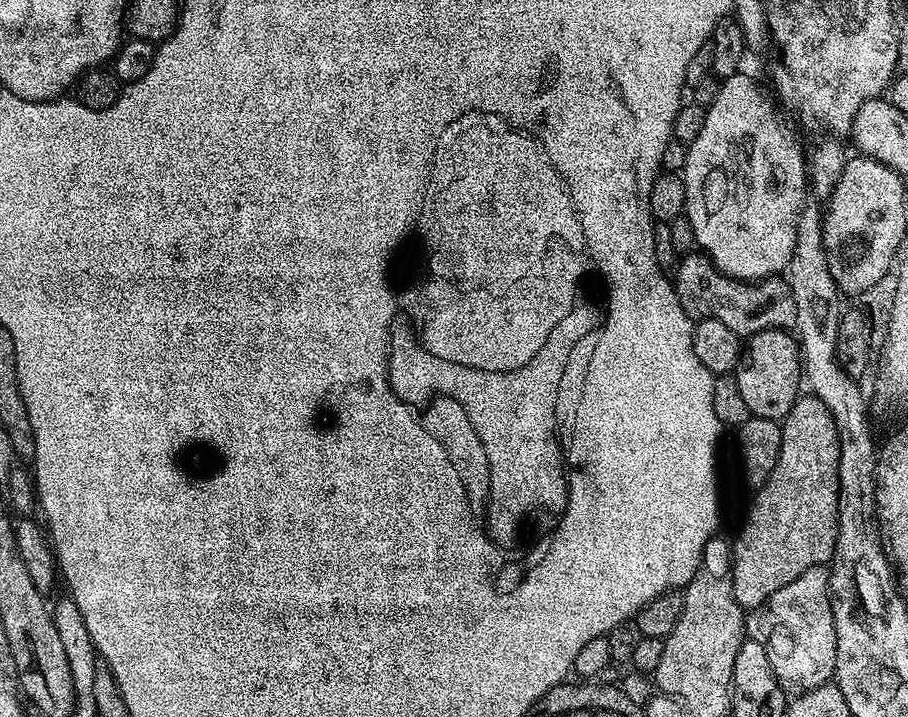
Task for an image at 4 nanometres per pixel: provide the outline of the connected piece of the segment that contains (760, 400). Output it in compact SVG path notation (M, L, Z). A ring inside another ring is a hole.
M767 328L747 337L734 375L738 382L738 390L742 390L742 399L746 401L746 406L752 416L761 416L777 422L783 421L784 415L794 406L798 393L801 391L799 388L800 382L802 384L802 365L797 337L783 328Z

